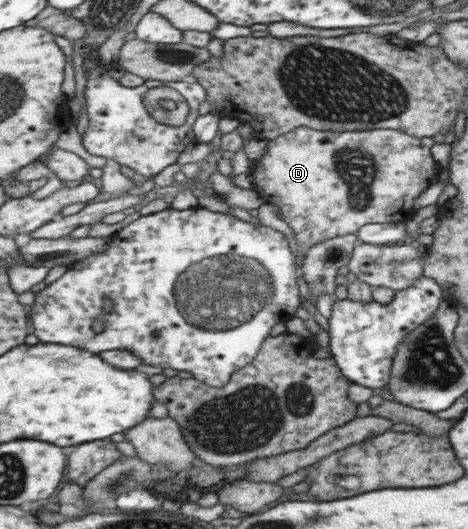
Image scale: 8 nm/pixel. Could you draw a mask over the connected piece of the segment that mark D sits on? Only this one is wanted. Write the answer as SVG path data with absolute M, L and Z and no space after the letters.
M305 126L266 140L265 151L252 166L252 188L267 202L278 208L281 219L293 231L300 256L307 247L325 239L357 233L369 223L399 223L415 218L415 197L433 186L441 167L433 160L431 138L415 137L395 129L367 132L317 132Z

